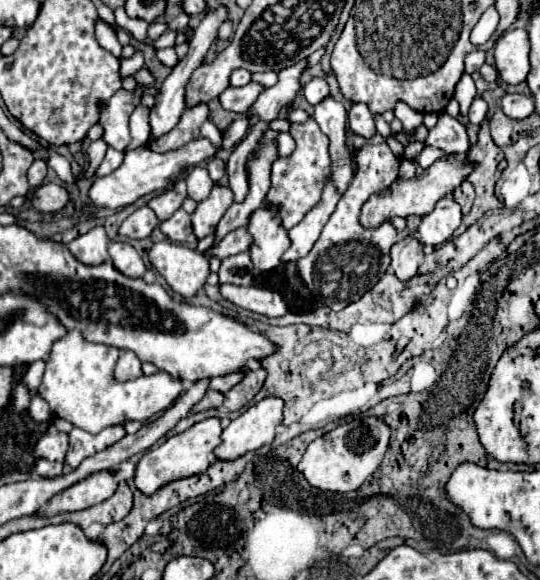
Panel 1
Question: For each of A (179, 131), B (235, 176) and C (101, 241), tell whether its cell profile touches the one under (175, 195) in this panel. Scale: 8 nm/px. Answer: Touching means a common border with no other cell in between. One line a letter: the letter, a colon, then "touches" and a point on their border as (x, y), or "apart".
A: apart
B: apart
C: apart

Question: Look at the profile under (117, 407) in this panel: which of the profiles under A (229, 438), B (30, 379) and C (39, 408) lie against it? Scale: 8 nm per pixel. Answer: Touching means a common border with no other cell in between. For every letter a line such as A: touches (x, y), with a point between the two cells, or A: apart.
A: apart
B: touches (42, 378)
C: touches (46, 402)

